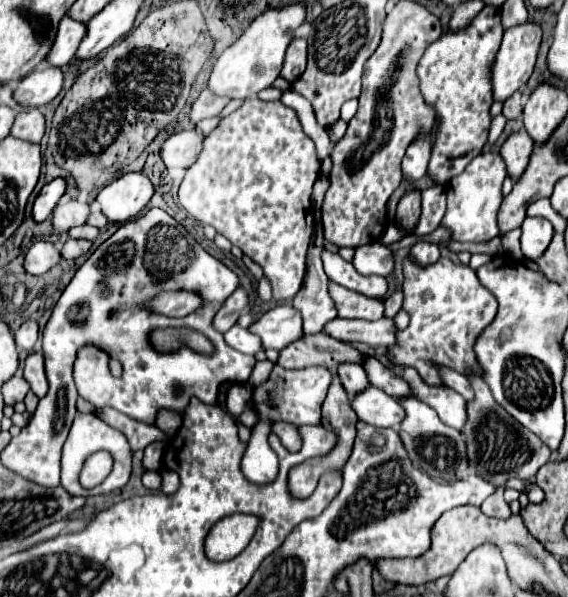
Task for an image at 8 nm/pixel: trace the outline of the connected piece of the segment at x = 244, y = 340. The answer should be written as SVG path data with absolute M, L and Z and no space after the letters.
M233 326L229 332L225 332L225 340L231 348L235 348L243 354L257 354L257 352L263 350L259 336L251 334L251 330L245 330L241 326Z

